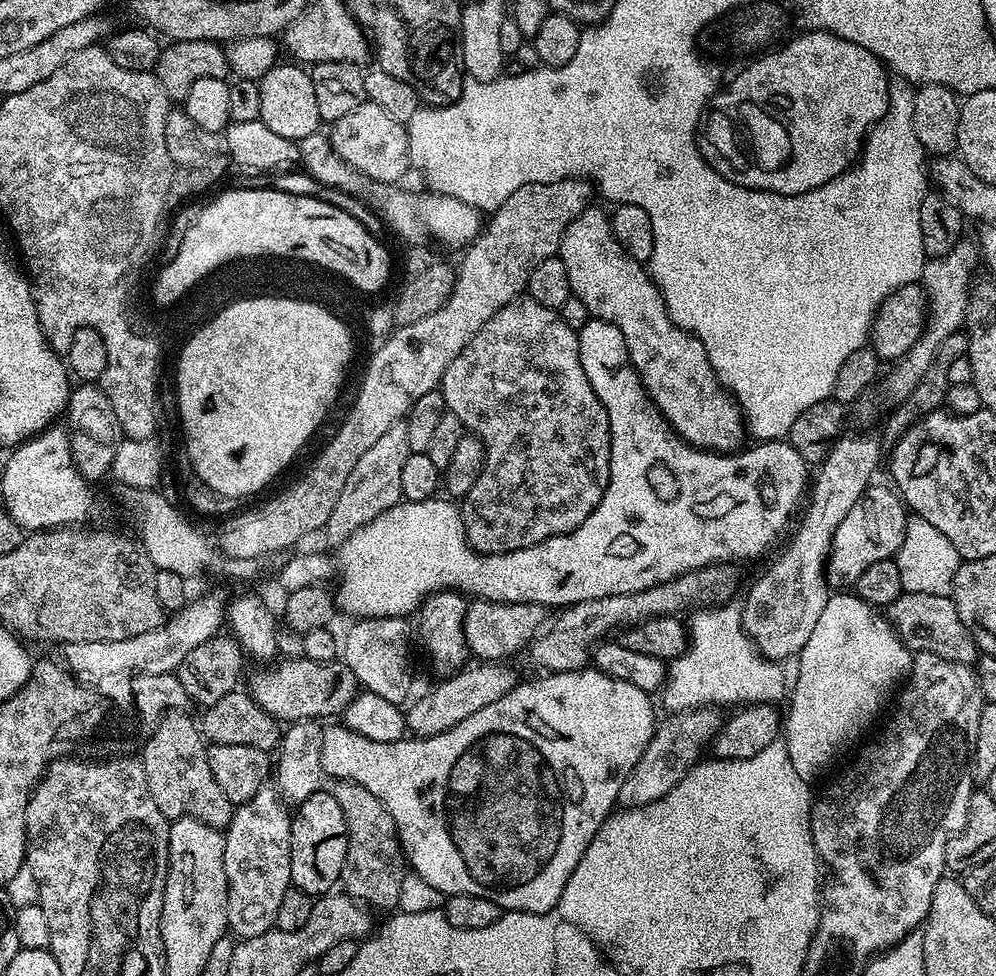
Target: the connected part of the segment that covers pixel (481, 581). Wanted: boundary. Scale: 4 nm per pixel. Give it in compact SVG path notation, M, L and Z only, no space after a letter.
M589 318L586 326L582 326L577 331L576 337L578 338L578 354L582 362L582 370L586 370L586 378L590 378L590 386L594 390L594 394L598 394L598 402L602 402L602 406L606 410L608 421L610 422L610 438L612 439L610 442L610 478L608 479L606 490L602 494L602 502L598 502L598 506L594 506L590 518L586 518L586 522L582 522L582 526L578 526L572 532L555 536L549 540L543 540L534 546L526 546L522 550L514 550L513 552L484 556L481 552L476 552L468 545L464 519L461 518L457 505L451 499L404 500L395 504L390 510L378 514L378 518L374 518L374 522L362 526L357 532L350 534L350 538L346 538L343 544L339 545L340 585L334 588L334 599L341 613L349 612L352 618L407 617L409 615L408 612L415 613L419 609L420 605L424 603L425 596L449 590L455 590L468 598L492 600L495 604L498 602L506 602L507 604L542 604L545 609L559 610L567 608L569 604L577 604L583 600L606 598L614 594L641 592L650 586L673 580L675 576L681 576L687 572L697 572L699 568L706 568L709 564L752 560L755 556L760 556L763 552L770 551L780 539L782 539L781 541L785 539L784 531L787 530L788 523L791 522L792 515L796 512L796 507L798 507L797 512L801 507L800 499L803 496L805 499L806 489L810 484L810 465L808 461L802 458L802 454L798 454L798 450L794 450L794 446L788 443L787 439L781 438L756 442L753 443L753 448L745 447L743 450L737 450L731 454L709 452L702 448L695 448L693 444L687 444L668 425L668 420L660 413L656 403L649 398L648 391L642 386L640 375L636 372L636 367L630 362L630 354L626 350L626 340L622 338L622 330L618 330L618 326L614 326L605 320Z

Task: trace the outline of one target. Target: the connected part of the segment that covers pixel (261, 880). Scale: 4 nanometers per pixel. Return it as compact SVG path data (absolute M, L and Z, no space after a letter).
M265 786L233 811L232 821L224 832L224 865L228 879L228 926L231 935L249 940L258 934L273 931L278 918L278 906L292 883L290 874L290 834L293 813L284 796L275 787Z

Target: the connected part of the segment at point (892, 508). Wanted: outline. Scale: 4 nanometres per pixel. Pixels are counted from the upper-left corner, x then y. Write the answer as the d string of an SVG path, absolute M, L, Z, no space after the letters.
M869 487L846 514L846 518L842 518L838 530L832 535L832 552L828 556L826 575L833 589L851 589L869 566L874 566L874 562L893 559L902 546L904 531L910 519L906 505L891 487L876 487Z

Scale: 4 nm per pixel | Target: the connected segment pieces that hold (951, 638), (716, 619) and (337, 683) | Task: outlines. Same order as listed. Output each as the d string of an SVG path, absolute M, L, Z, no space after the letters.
M903 591L897 600L888 605L886 619L892 629L900 635L900 641L914 654L938 654L938 658L969 666L975 665L978 659L976 640L970 634L970 630L966 630L962 618L958 618L958 610L951 596Z
M728 603L704 606L696 610L701 612L691 613L692 621L689 619L686 624L689 646L678 659L671 661L662 689L669 713L686 712L689 708L724 706L724 703L747 706L748 696L752 696L752 704L776 702L783 692L785 695L784 672L780 669L783 667L777 661L766 660L760 655L742 627L741 605Z
M284 658L280 662L257 667L260 669L249 678L246 688L262 710L281 722L315 721L320 716L339 717L358 693L354 670L350 670L343 659L314 662L303 658Z

